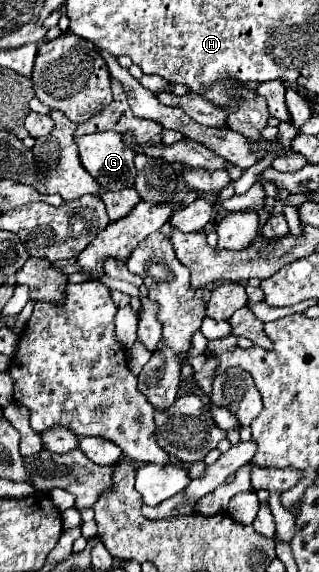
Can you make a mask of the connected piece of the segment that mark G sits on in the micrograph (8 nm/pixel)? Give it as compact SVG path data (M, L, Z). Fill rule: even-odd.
M120 133L82 135L74 141L84 169L88 169L102 189L120 191L124 187L134 187L134 149L122 141Z

